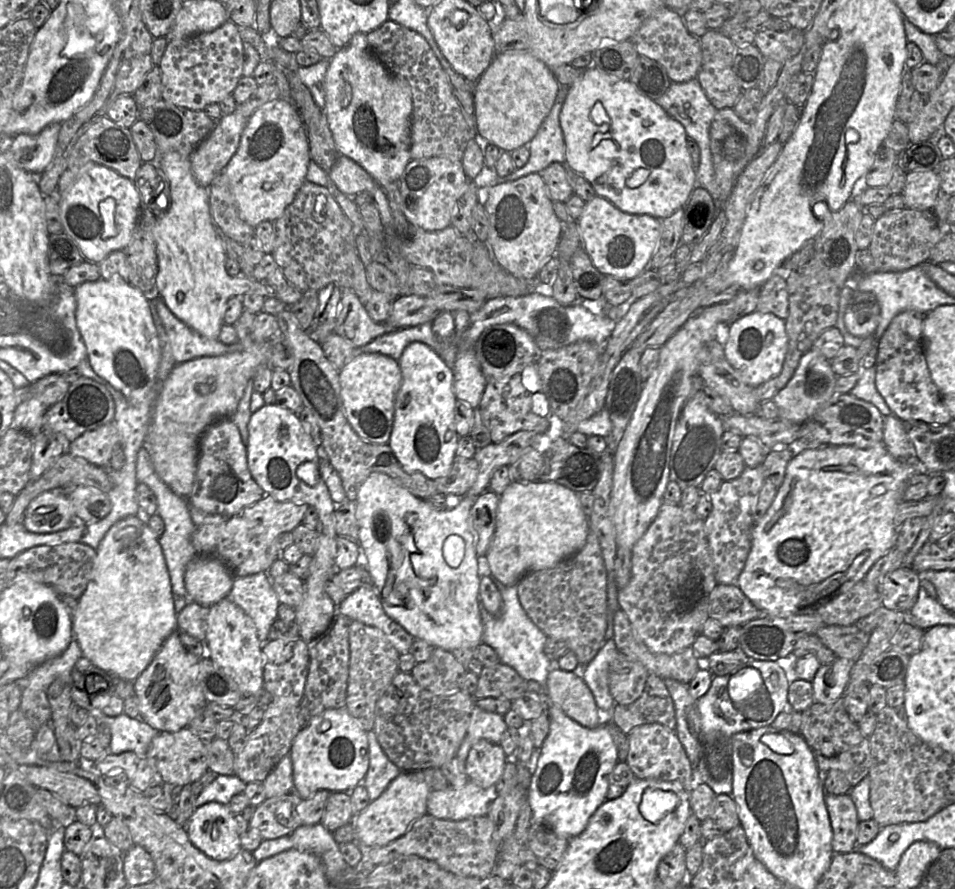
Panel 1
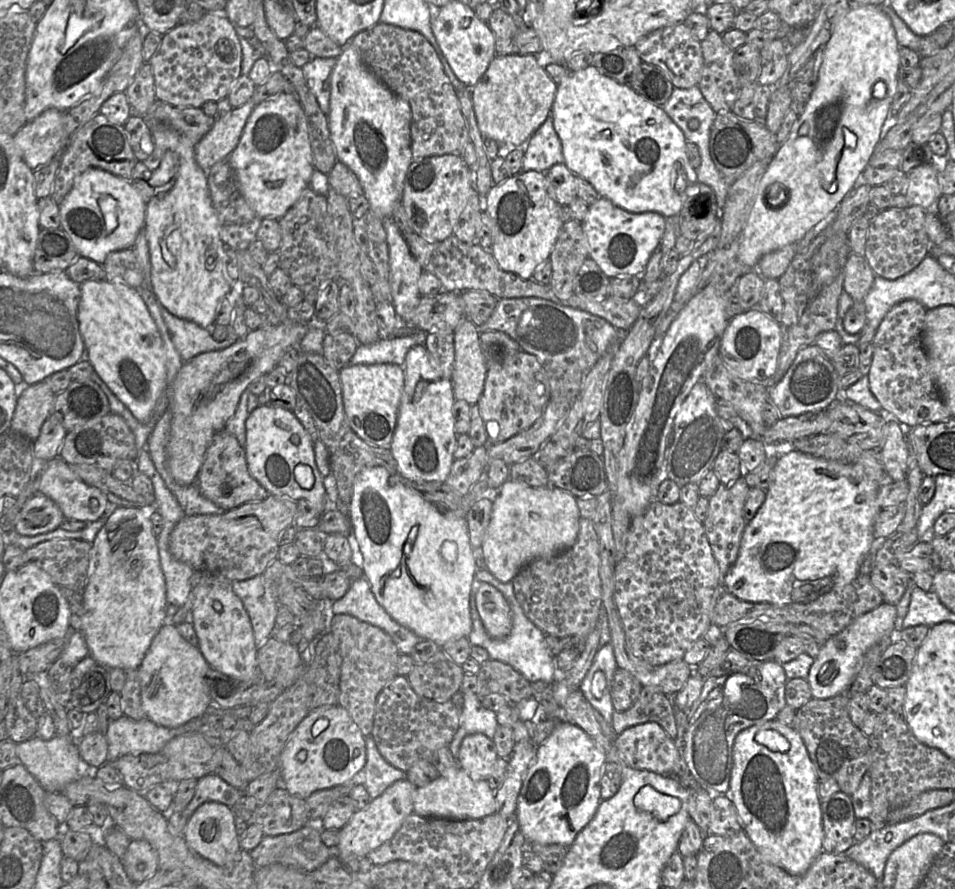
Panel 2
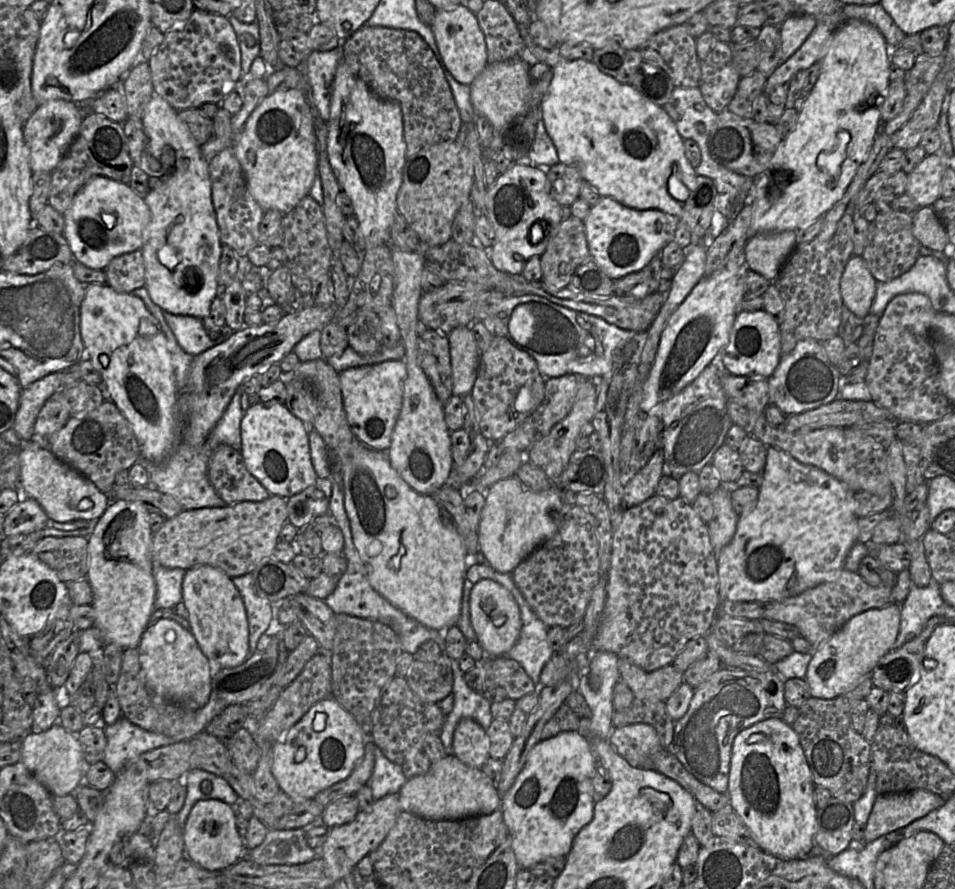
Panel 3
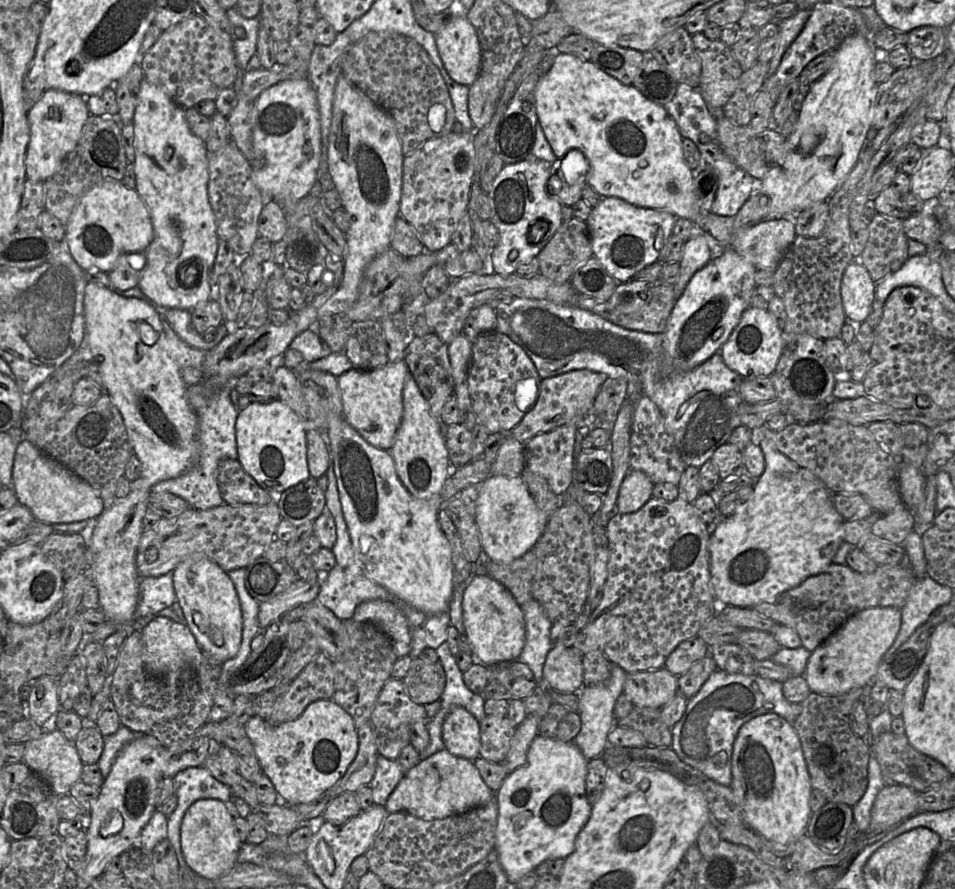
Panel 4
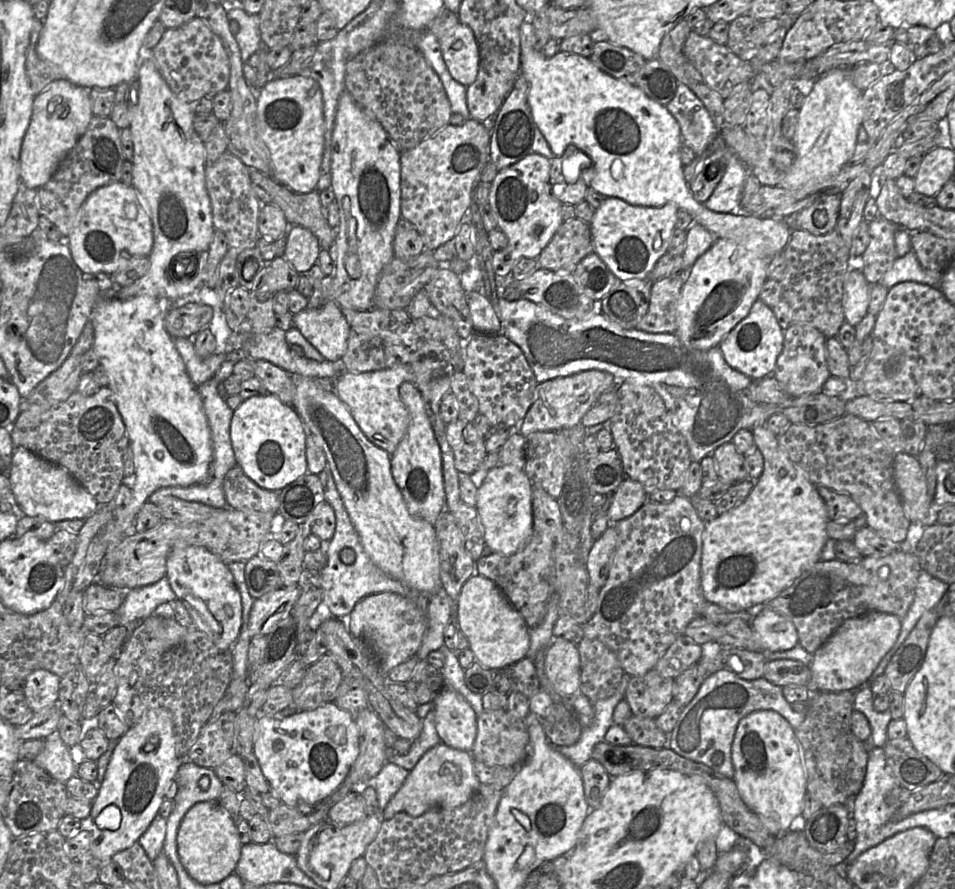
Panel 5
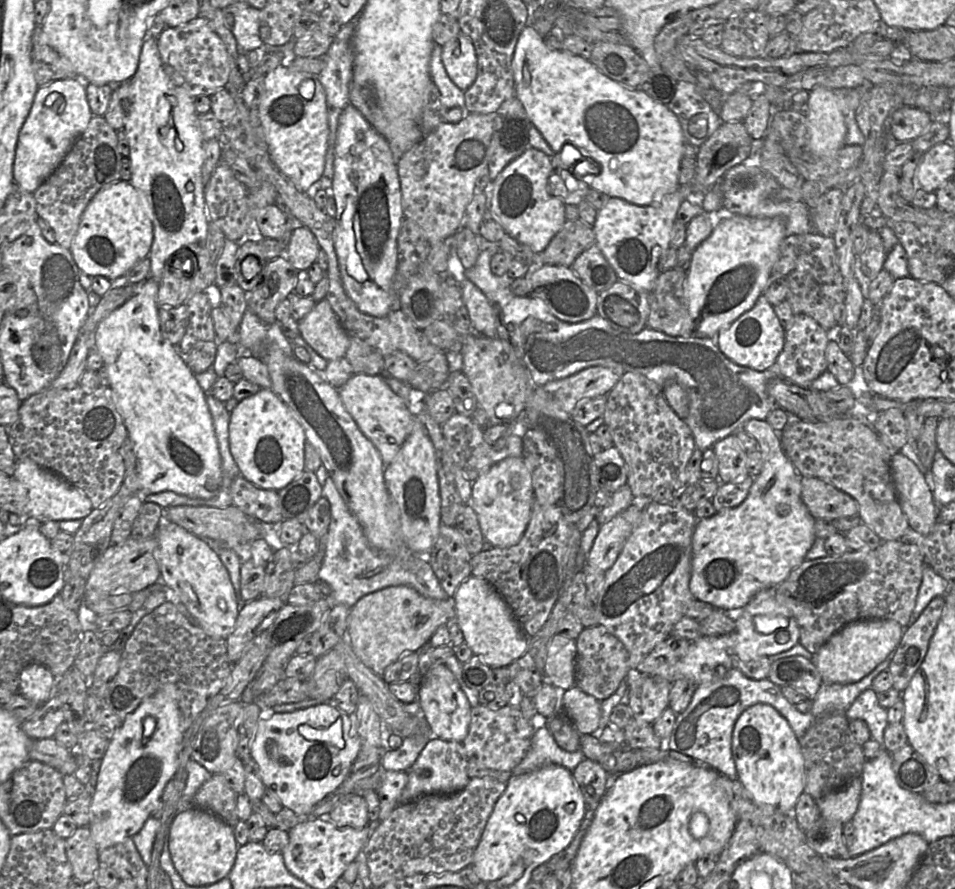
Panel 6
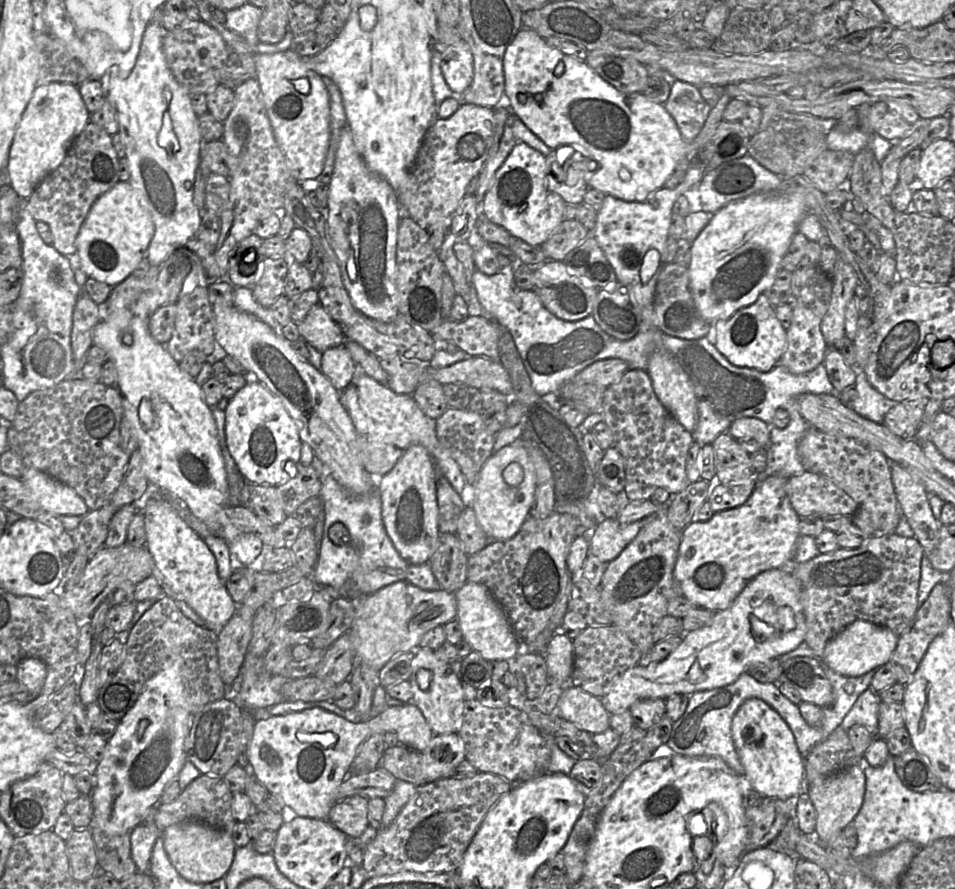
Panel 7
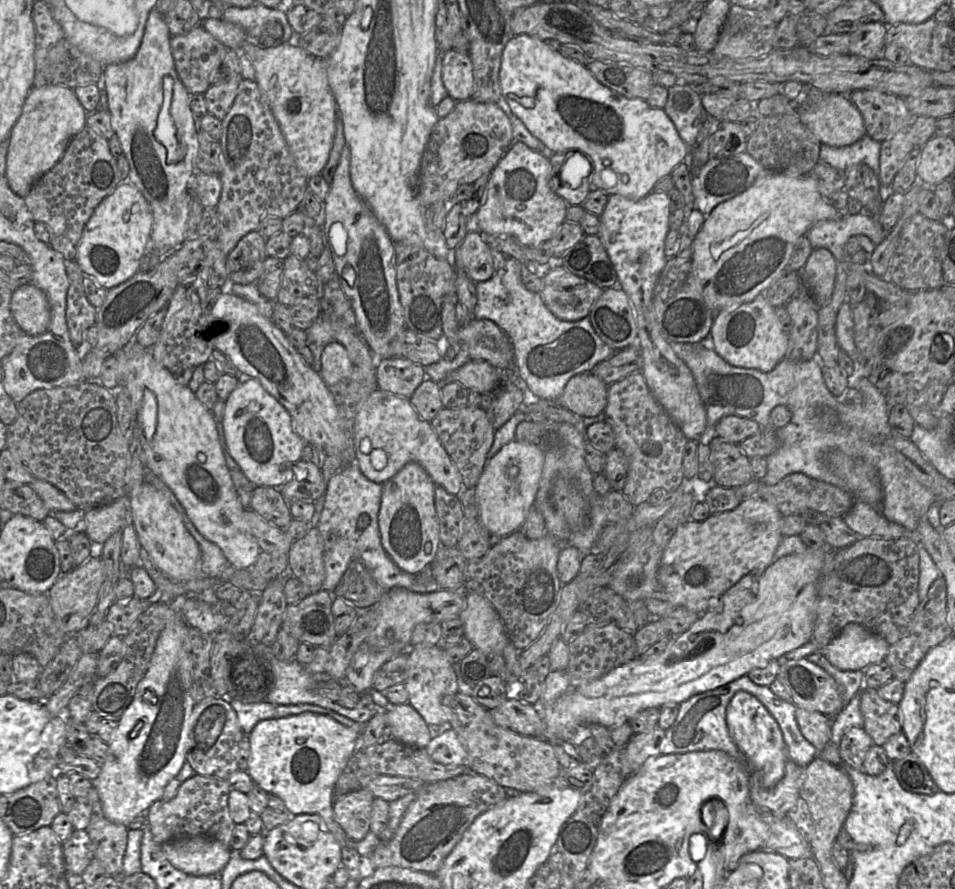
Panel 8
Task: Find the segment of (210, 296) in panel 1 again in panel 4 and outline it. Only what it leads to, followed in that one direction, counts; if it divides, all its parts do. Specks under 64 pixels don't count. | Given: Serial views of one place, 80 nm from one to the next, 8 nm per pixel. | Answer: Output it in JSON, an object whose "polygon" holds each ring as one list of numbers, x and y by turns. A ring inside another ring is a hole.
{"polygon":[[145,78,141,82,137,95,132,124,134,126,136,152,133,162,136,175,135,190,149,210,154,230,152,242,146,250,146,269,140,279,138,288,155,306,161,306,165,309,191,310,198,304,210,299,210,272,216,257,219,239,216,232,215,216,208,198,208,152,205,142,191,132,185,117,185,109],[168,148,174,150,170,159,165,157],[192,261,198,263,198,281,193,286,179,286,179,267]]}

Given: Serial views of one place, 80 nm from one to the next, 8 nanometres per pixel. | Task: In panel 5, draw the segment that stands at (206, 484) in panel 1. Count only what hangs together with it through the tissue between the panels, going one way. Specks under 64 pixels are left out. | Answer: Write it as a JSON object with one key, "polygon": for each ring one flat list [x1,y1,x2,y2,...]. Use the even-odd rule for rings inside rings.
{"polygon":[[236,464,225,475,223,489,226,507,241,511,274,512,279,510,279,494,258,486]]}

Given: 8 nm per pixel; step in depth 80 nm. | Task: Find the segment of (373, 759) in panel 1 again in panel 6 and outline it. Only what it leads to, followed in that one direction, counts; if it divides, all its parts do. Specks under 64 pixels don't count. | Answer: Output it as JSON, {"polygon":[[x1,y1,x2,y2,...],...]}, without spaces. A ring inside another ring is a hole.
{"polygon":[[383,770,382,781,376,790,380,801,379,821,387,819,400,804,400,796,407,782,407,772]]}

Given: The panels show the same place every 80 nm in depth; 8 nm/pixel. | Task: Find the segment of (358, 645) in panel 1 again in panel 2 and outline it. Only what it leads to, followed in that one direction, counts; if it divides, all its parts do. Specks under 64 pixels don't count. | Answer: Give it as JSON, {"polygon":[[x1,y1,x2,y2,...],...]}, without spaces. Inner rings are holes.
{"polygon":[[335,614,331,631,339,640,342,656,338,704,348,711,364,737,371,735,377,697,397,676,400,652,384,630,349,614]]}

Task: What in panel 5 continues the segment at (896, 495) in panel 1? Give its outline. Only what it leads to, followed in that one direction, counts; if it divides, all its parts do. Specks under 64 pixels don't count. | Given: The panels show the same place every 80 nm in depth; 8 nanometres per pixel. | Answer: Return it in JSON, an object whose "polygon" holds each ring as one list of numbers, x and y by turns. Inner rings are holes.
{"polygon":[[765,425,751,429,756,447,761,451,764,459,764,469,760,478,755,481,754,488,748,497,741,504,731,510,718,515,713,520,706,522,703,532,703,546,701,556,701,588,707,601,723,606,731,611,740,611,752,606,765,603,777,597,783,590,788,588,795,579,805,570,821,560,821,551,828,539,826,526,830,520,827,515,825,504,814,485,806,474,793,462,791,462,780,447,778,437,773,434]]}

